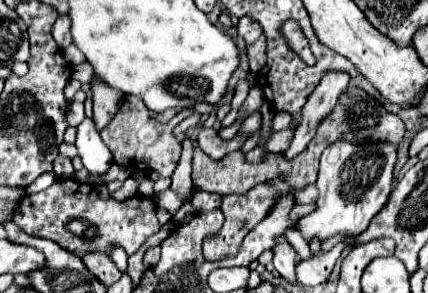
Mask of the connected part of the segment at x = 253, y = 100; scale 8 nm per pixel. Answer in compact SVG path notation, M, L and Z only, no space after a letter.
M253 86L245 101L239 107L239 117L237 119L245 119L245 115L250 115L251 113L258 111L258 109L263 105L265 99L259 86Z

